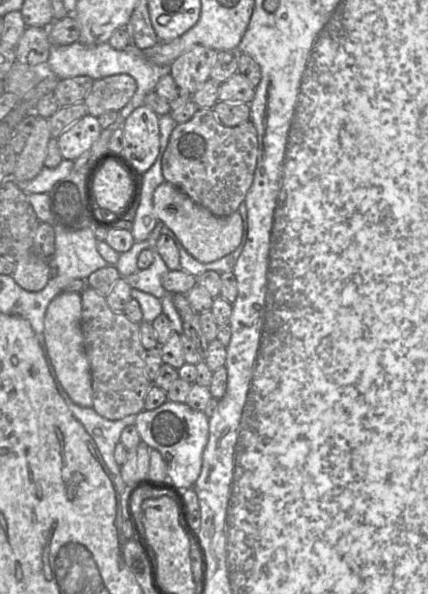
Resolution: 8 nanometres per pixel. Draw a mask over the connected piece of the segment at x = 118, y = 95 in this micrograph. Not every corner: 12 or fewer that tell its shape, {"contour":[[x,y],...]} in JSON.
{"contour":[[130,75],[95,80],[83,102],[89,115],[120,111],[136,89]]}

